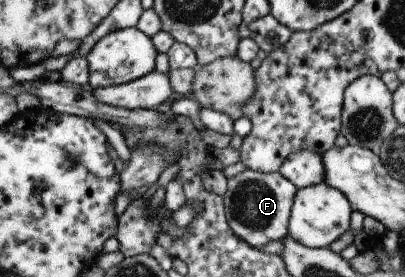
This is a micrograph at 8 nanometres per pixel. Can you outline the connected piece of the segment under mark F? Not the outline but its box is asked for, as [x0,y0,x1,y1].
[222,170,295,248]

